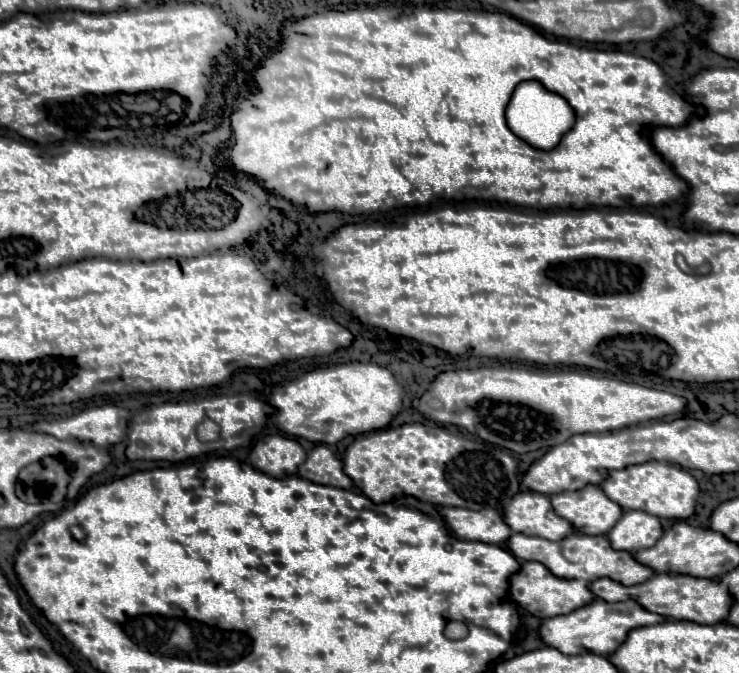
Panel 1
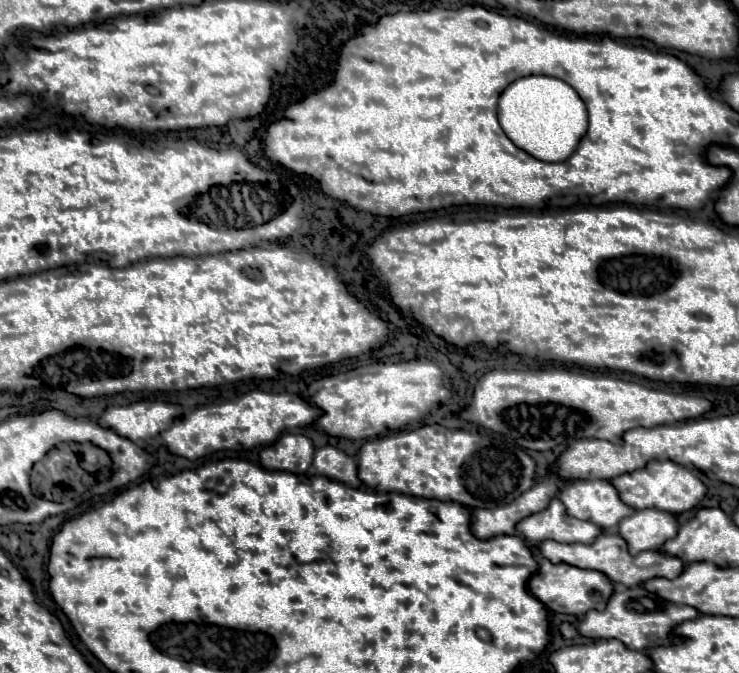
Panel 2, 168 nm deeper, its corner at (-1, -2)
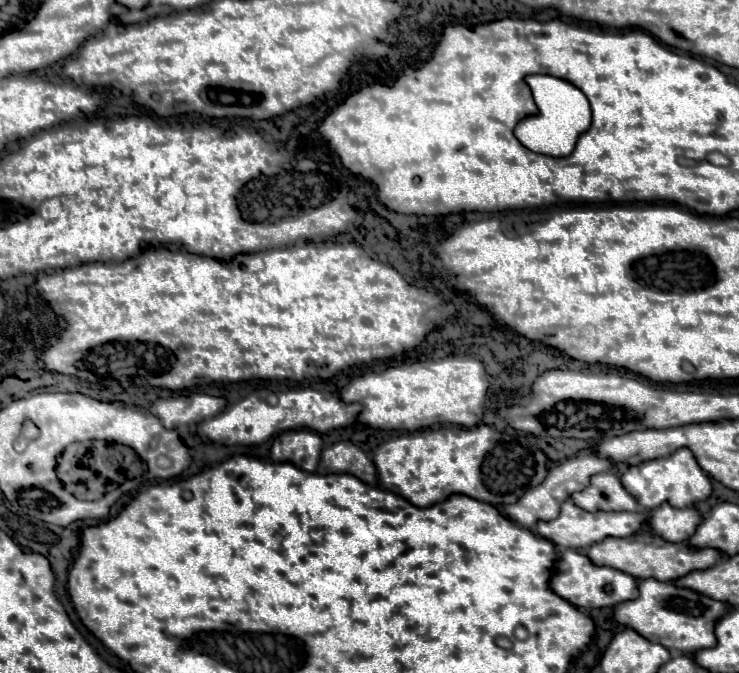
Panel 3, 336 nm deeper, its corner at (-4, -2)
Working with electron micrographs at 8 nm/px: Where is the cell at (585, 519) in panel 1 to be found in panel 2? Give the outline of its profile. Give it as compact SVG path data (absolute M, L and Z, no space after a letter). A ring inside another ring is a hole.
M609 480L567 482L559 492L559 500L565 504L569 516L579 520L593 520L593 524L601 524L605 532L613 530L625 516L635 512L623 504Z

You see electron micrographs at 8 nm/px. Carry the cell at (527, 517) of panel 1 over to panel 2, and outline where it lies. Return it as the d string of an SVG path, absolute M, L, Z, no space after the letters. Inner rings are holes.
M559 498L549 502L549 508L527 516L517 524L517 532L531 542L555 540L555 542L583 542L591 544L601 528L593 522L583 522L565 512L565 506Z

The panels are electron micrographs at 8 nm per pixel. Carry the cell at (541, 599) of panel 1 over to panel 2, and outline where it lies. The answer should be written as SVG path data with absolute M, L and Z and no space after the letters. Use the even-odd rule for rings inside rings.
M545 558L539 560L539 568L529 578L527 588L537 600L541 600L547 606L547 610L561 612L561 614L573 614L577 618L589 610L605 608L605 604L613 592L613 584L603 574L599 574L595 570L581 570L581 568L567 566L567 564L551 564Z

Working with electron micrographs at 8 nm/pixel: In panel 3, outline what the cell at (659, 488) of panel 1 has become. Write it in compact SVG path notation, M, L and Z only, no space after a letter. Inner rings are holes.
M680 448L678 452L656 458L656 460L646 460L642 464L630 466L622 476L620 476L624 488L638 500L638 504L646 510L654 510L660 504L668 502L674 508L688 508L694 506L700 500L706 500L712 492L710 478L696 462L692 452L688 448Z

